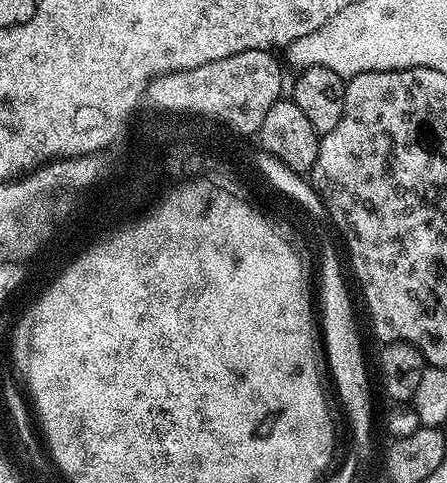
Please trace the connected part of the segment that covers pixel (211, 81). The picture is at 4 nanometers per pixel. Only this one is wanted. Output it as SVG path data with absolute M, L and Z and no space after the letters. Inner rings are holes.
M268 49L239 51L239 55L227 55L227 59L203 63L203 67L157 77L149 85L148 94L153 97L153 101L167 106L165 113L183 112L187 107L198 112L213 113L213 118L223 119L223 123L231 126L238 134L256 134L267 111L271 111L275 102L281 100L279 79L283 65L273 56Z

